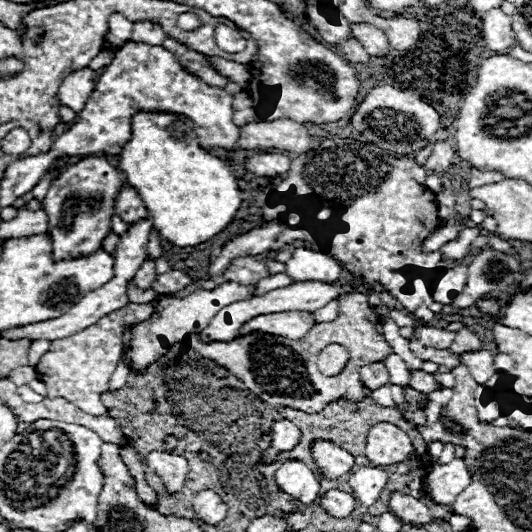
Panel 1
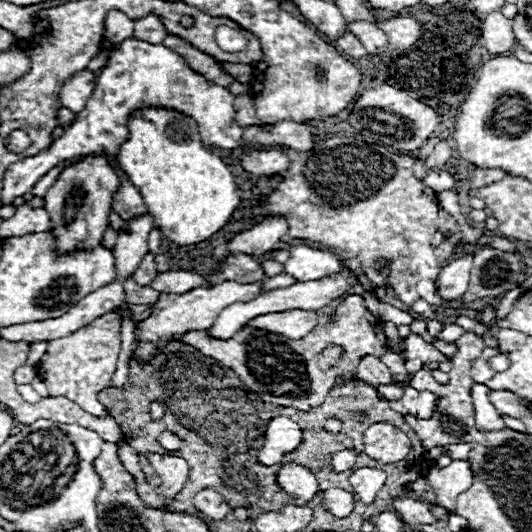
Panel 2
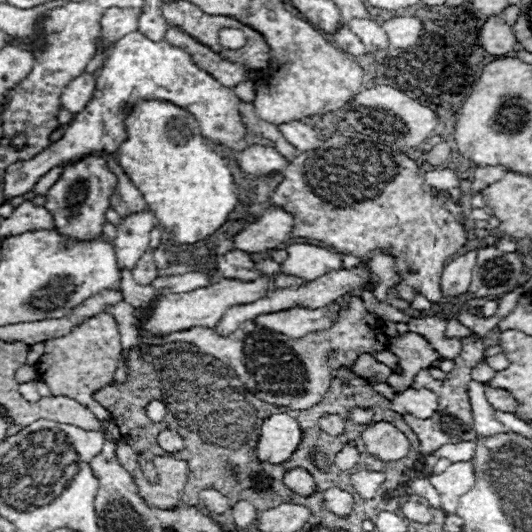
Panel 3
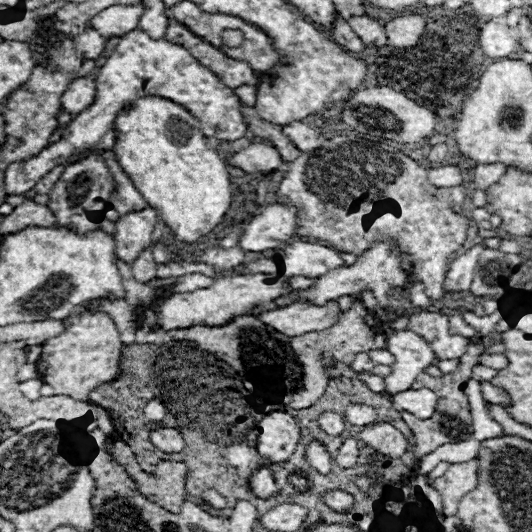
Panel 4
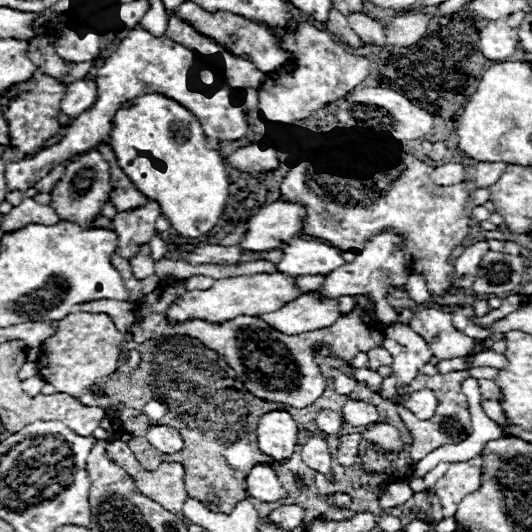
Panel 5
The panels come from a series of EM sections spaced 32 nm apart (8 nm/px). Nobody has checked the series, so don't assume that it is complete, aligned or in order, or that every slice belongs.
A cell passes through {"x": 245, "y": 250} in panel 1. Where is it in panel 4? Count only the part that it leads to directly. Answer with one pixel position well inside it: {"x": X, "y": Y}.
{"x": 278, "y": 222}

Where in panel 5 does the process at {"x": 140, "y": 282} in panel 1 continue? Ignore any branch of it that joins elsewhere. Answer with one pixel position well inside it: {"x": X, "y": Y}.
{"x": 143, "y": 266}

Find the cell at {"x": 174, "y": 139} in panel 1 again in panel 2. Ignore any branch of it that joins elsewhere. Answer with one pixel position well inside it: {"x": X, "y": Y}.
{"x": 191, "y": 194}

